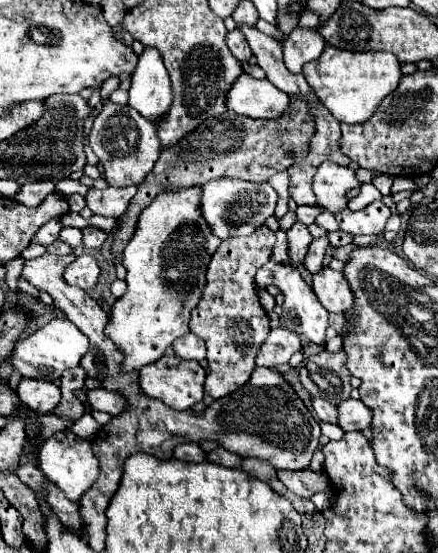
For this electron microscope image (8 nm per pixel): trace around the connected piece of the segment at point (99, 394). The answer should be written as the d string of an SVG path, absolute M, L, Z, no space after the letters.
M96 389L96 391L88 391L88 403L92 409L96 411L106 411L112 416L116 416L126 407L126 399L116 391L106 391L106 389Z

